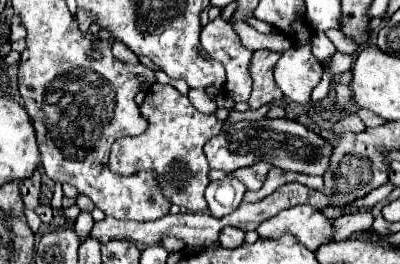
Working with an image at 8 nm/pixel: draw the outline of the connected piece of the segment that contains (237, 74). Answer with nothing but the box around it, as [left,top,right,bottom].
[200,16,252,102]

